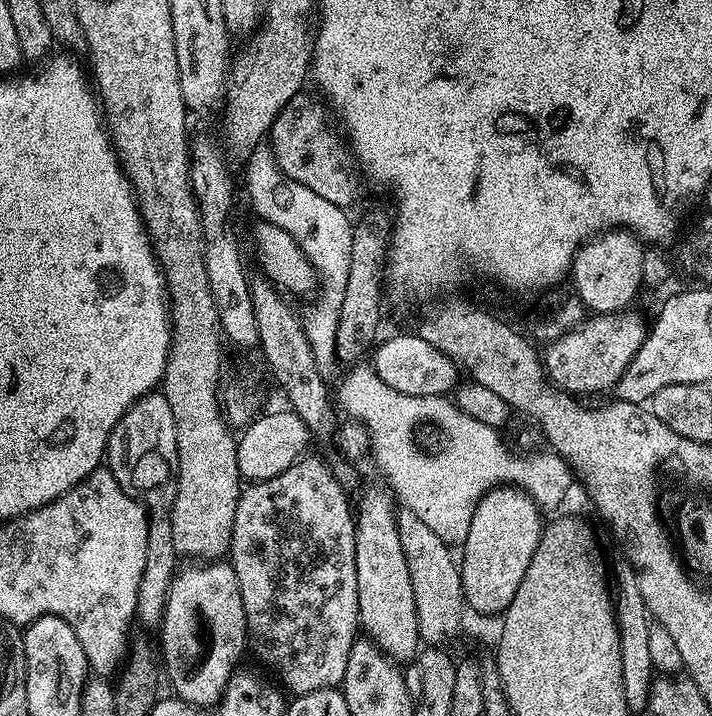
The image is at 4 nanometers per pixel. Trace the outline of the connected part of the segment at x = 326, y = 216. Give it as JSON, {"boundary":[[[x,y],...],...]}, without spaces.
{"boundary":[[[262,142],[254,151],[247,153],[246,160],[244,180],[248,183],[248,196],[252,199],[253,210],[257,212],[255,215],[274,226],[282,226],[282,230],[298,242],[306,258],[316,268],[318,288],[321,293],[324,291],[324,301],[320,305],[310,305],[302,312],[302,319],[314,358],[320,365],[328,366],[336,355],[335,336],[338,334],[343,295],[350,278],[353,221],[348,221],[349,213],[345,209],[326,202],[326,198],[314,194],[310,186],[289,182],[267,143]]]}

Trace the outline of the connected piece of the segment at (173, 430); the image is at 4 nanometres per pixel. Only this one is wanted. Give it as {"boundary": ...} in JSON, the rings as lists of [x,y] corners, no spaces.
{"boundary":[[[162,392],[141,396],[128,408],[111,431],[105,457],[108,470],[119,485],[148,509],[148,531],[173,532],[171,512],[176,500],[177,424]]]}

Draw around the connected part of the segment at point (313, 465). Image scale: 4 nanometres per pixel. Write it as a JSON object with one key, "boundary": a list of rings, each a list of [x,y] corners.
{"boundary":[[[308,454],[303,458],[296,459],[288,469],[282,470],[276,477],[249,483],[241,491],[236,503],[230,563],[234,574],[238,574],[238,590],[242,590],[242,606],[248,623],[247,639],[250,641],[251,651],[253,648],[260,655],[261,662],[269,664],[280,675],[281,681],[279,680],[279,683],[285,689],[288,687],[292,694],[343,685],[346,662],[350,659],[350,650],[358,639],[360,611],[358,610],[358,570],[356,569],[356,555],[354,554],[356,523],[354,521],[354,508],[350,500],[348,504],[348,496],[349,493],[340,485],[338,478],[334,478],[332,464]]]}

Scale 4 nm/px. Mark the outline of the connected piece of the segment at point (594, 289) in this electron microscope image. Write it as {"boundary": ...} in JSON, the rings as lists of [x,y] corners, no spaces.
{"boundary":[[[623,228],[605,230],[580,245],[570,269],[570,281],[576,287],[579,303],[592,314],[625,311],[631,305],[628,303],[642,292],[644,249],[640,237]]]}

